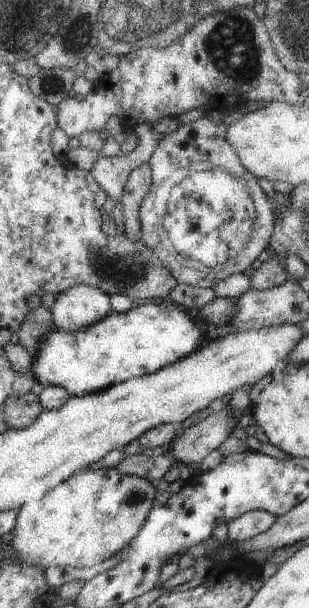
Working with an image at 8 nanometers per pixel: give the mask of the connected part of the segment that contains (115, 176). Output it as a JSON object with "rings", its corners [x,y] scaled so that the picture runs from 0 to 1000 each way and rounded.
{"rings":[[[463,199],[437,201],[417,211],[440,217],[450,227],[447,240],[414,253],[317,258],[285,280],[304,299],[337,313],[340,322],[375,329],[379,334],[388,332],[395,311],[421,281],[485,260],[492,247],[505,243],[524,225],[492,214],[492,206]]]}

